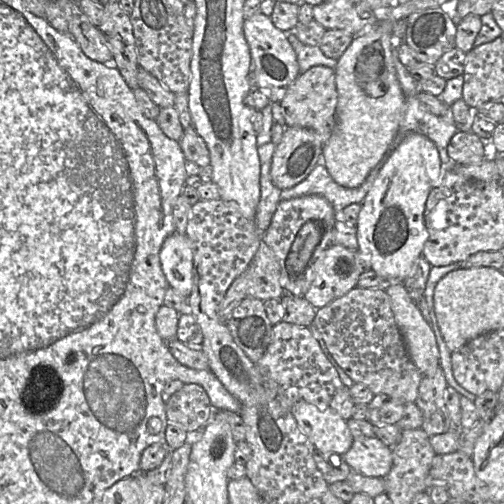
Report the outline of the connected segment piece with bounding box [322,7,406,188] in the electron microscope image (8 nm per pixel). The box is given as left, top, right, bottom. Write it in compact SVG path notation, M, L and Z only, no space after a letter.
M393 7L387 10L390 16L375 22L369 29L356 35L347 50L337 60L335 80L337 90L336 121L329 140L323 147L322 160L333 180L347 188L360 186L371 170L381 162L392 145L404 113L406 96L397 77L392 55L394 28Z

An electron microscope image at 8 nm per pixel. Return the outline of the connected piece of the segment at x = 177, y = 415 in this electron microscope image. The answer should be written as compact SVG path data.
M195 383L184 384L166 402L166 416L169 422L181 426L190 434L200 431L213 417L215 409L204 388Z

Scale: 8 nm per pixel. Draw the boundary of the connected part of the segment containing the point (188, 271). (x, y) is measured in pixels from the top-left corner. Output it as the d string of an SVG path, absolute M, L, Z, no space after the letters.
M185 234L168 236L159 254L161 268L169 286L188 298L193 288L193 250Z

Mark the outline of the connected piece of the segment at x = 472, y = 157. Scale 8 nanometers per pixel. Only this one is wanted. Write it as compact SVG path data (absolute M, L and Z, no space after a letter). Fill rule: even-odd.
M458 131L451 138L447 153L456 164L478 163L485 158L485 143L472 131Z

